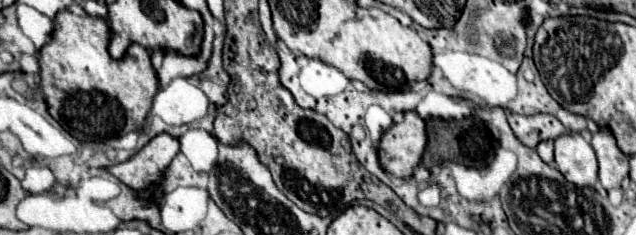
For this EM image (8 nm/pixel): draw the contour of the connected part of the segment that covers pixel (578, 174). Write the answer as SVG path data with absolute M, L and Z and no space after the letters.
M564 133L554 139L554 163L566 181L578 187L598 183L598 159L592 145L580 133Z

